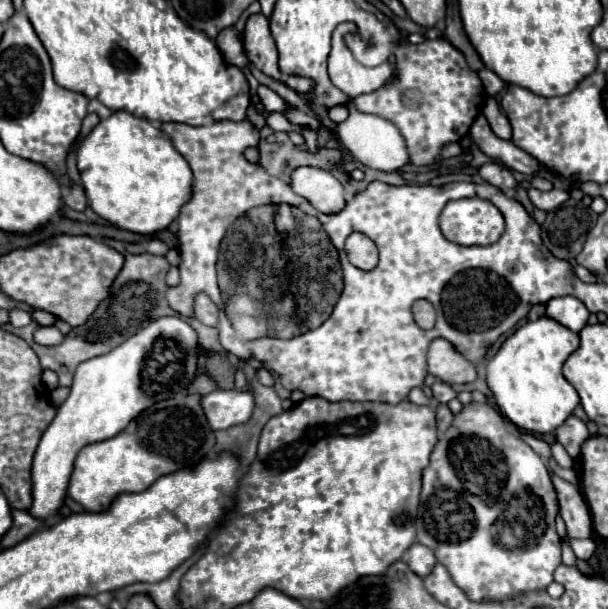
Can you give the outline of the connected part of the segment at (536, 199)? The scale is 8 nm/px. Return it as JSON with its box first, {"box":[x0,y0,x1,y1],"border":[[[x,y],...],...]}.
{"box":[528,188,570,212],"border":[[[530,188],[530,190],[528,190],[528,196],[530,196],[532,204],[534,204],[536,208],[544,210],[544,212],[550,212],[550,210],[560,208],[560,206],[570,198],[566,188],[552,188],[552,190],[548,190],[548,192]]]}

